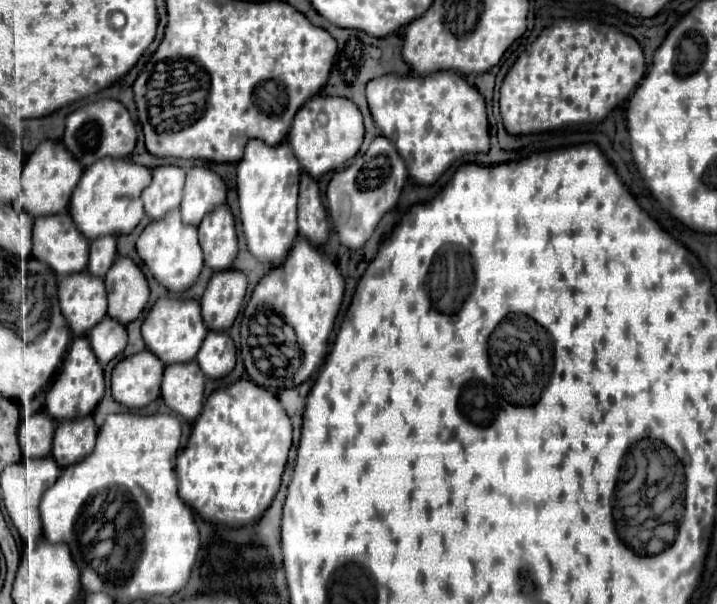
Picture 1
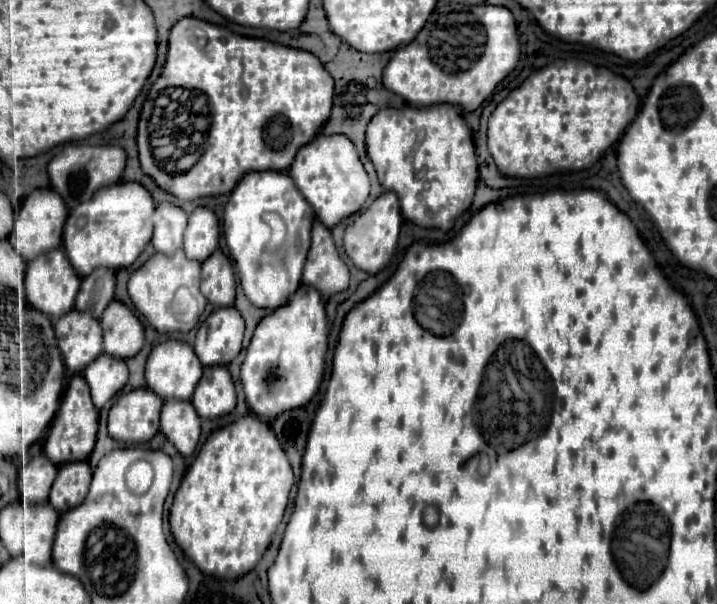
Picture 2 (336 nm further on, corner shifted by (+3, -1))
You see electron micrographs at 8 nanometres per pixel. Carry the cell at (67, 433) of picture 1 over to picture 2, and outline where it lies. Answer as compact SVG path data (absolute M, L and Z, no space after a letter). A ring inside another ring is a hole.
M78 460L78 464L60 464L58 476L50 490L50 504L58 512L66 512L78 506L90 488L92 468L86 460Z

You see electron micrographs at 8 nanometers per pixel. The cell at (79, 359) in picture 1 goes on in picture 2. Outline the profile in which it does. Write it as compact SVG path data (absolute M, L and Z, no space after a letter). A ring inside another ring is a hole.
M72 376L68 390L62 398L58 416L54 418L54 424L50 424L44 452L54 464L64 464L64 462L72 462L72 460L86 460L94 448L96 432L98 432L98 410L94 408L94 402L90 400L90 388L82 376Z

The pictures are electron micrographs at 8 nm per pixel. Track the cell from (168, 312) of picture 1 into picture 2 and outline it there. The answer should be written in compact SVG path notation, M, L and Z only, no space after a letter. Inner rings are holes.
M164 340L152 348L146 360L146 384L152 392L168 398L190 400L198 380L202 376L202 364L198 364L198 356L194 356L194 348L182 340Z

